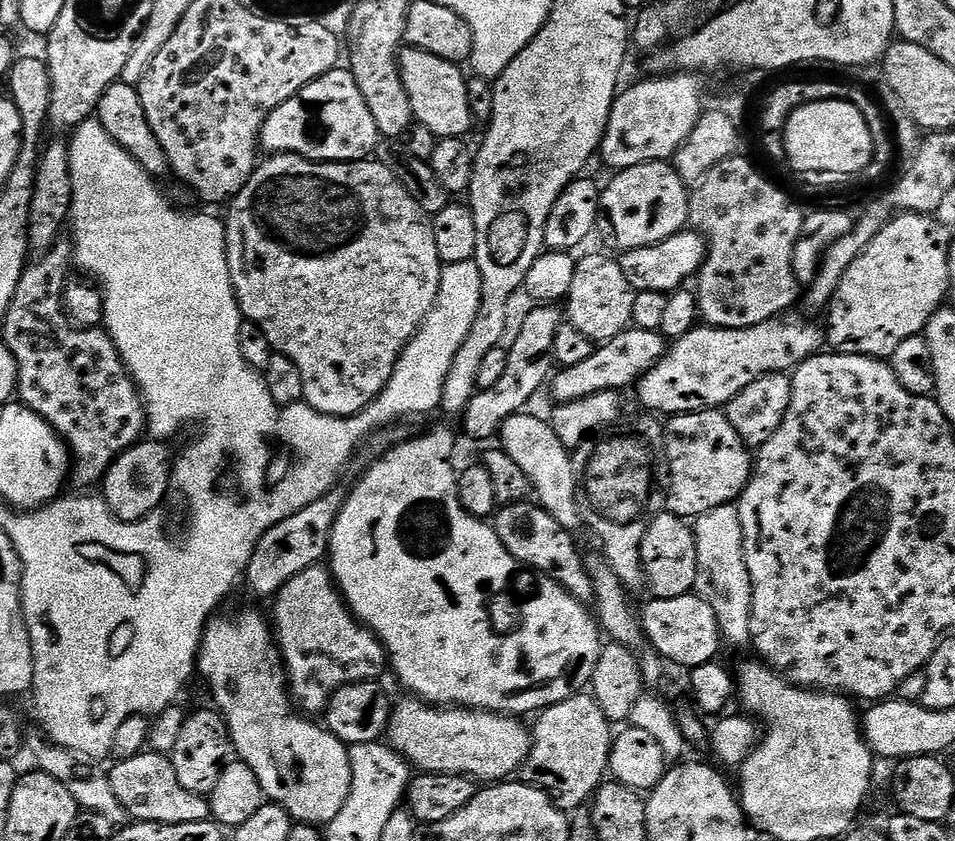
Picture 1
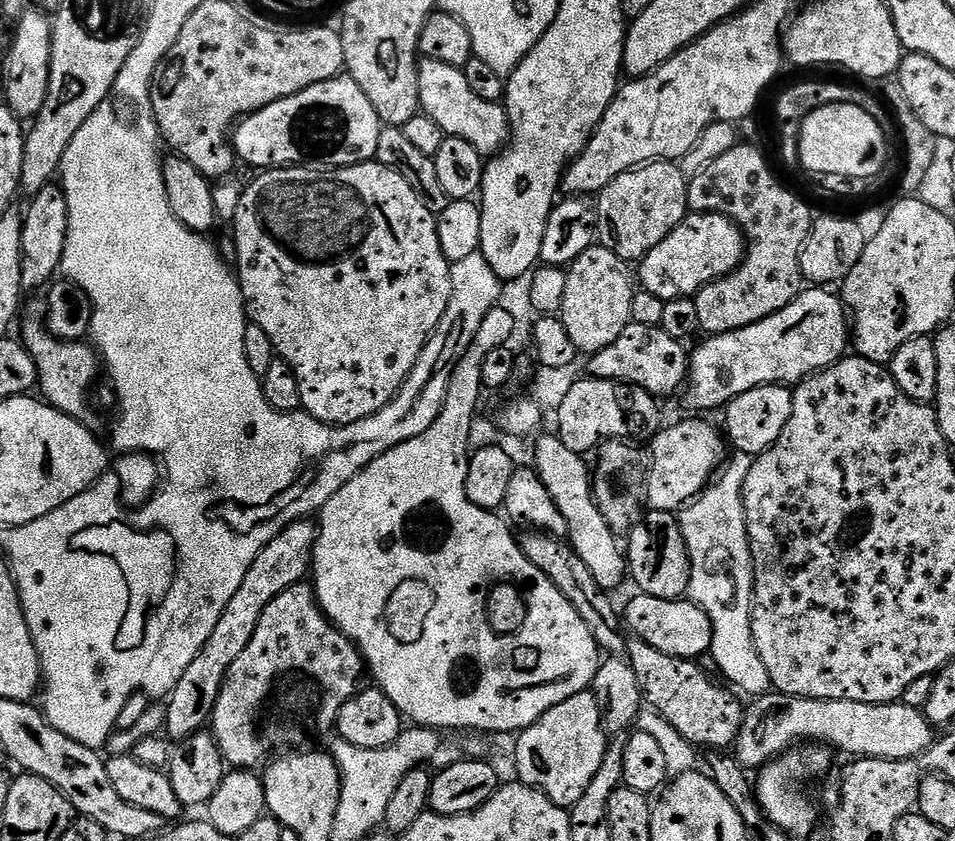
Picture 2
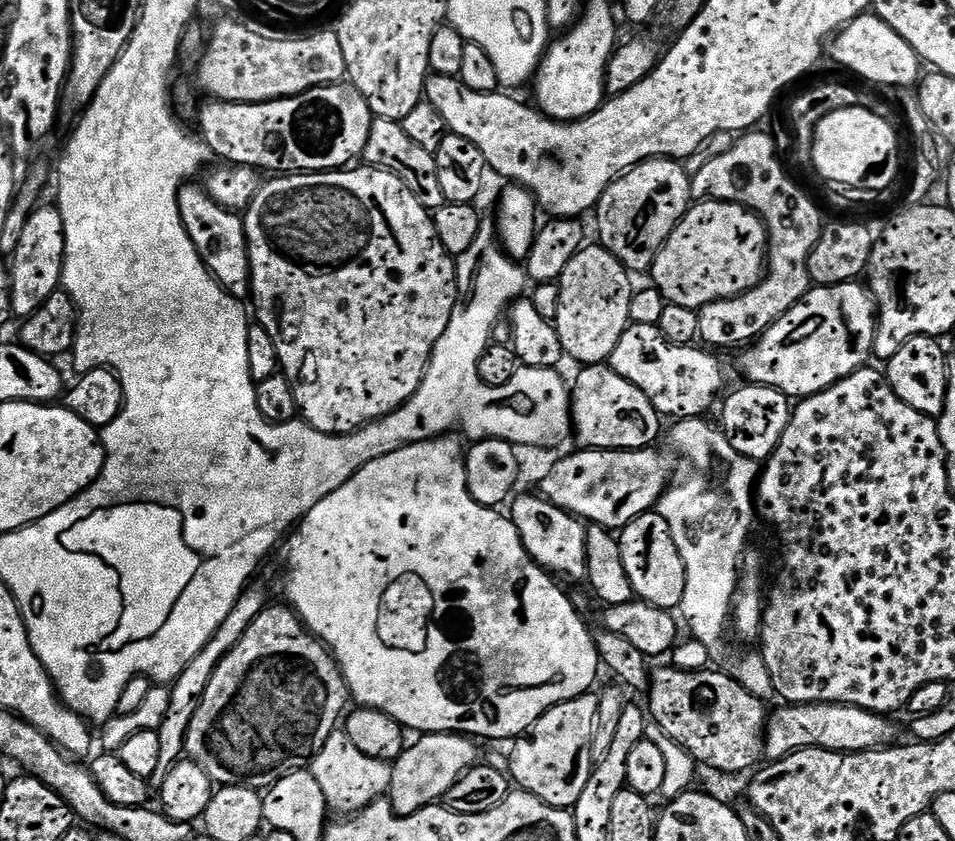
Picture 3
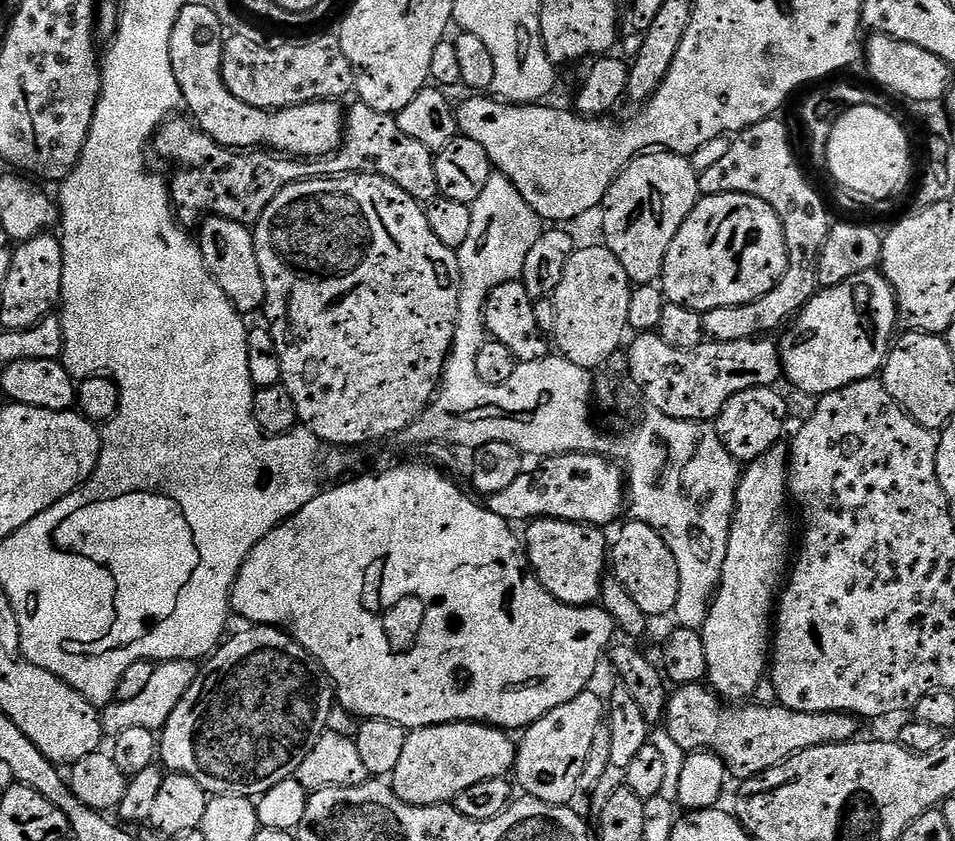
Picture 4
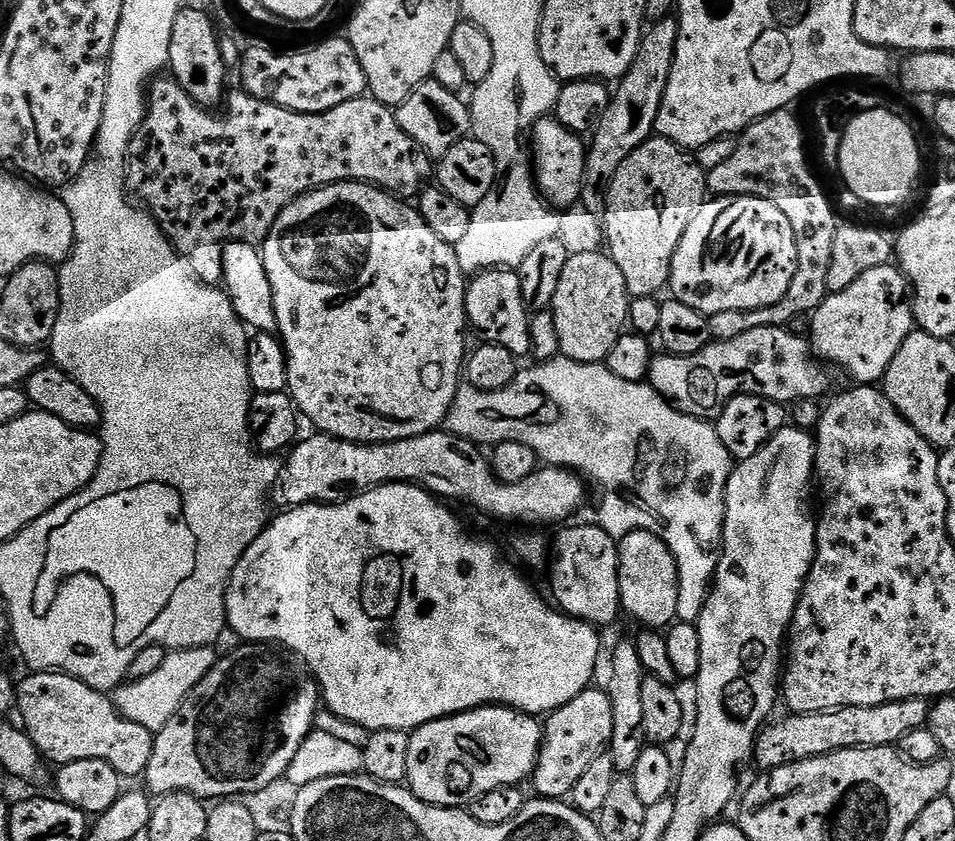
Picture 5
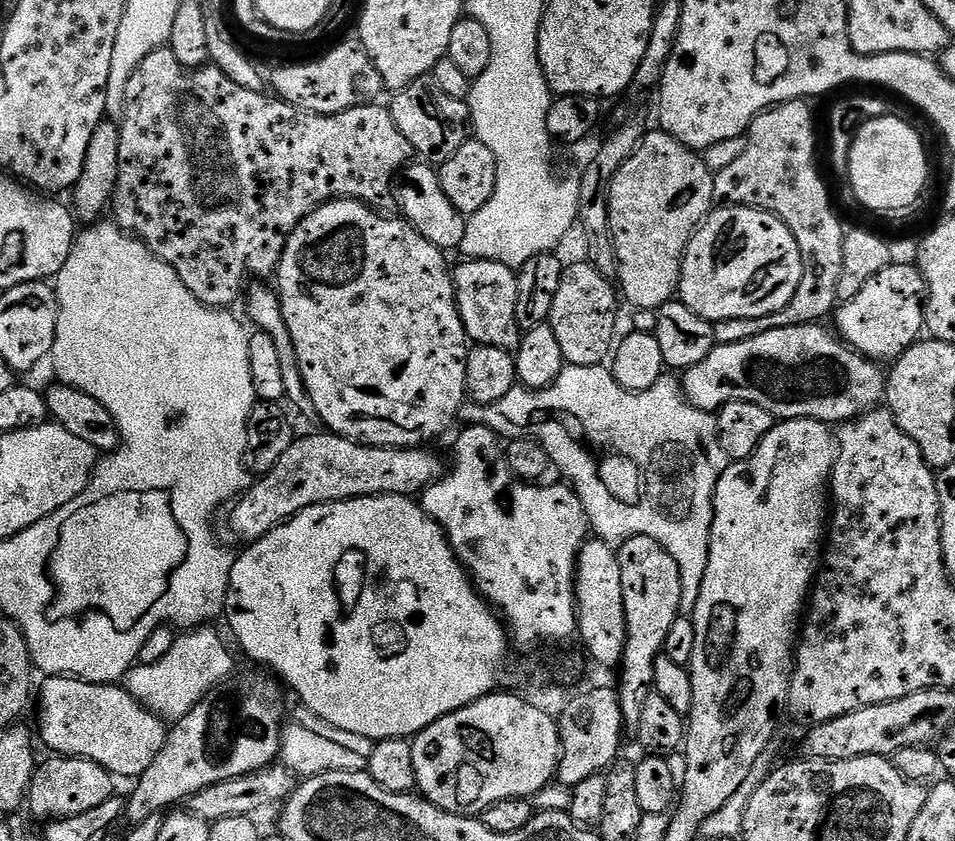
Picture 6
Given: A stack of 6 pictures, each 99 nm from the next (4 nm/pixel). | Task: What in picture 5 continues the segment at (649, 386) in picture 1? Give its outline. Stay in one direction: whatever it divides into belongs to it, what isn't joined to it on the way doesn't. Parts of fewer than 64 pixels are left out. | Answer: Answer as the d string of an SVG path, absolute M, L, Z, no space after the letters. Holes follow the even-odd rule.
M895 263L874 266L858 282L846 286L846 290L829 294L811 313L811 320L813 353L825 365L837 364L842 371L849 372L857 385L872 386L883 381L894 354L898 354L898 346L914 330L912 289Z

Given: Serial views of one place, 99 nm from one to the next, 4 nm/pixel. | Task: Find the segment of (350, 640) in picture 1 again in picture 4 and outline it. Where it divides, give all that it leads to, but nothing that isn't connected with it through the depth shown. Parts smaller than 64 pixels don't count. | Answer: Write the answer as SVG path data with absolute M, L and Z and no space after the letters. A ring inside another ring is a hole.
M248 626L245 632L240 632L236 637L225 639L220 647L212 653L210 663L212 669L208 672L208 677L199 685L200 697L196 700L196 705L191 708L188 702L179 704L174 710L174 714L170 714L170 718L164 724L162 731L158 736L158 760L161 765L169 773L183 772L185 776L192 776L199 784L204 787L204 791L212 796L247 796L249 798L259 798L265 792L269 792L274 786L278 786L278 782L293 779L296 771L302 766L302 762L306 762L306 754L310 754L310 750L314 750L314 746L318 743L324 733L329 731L332 720L332 707L337 707L336 685L332 683L332 679L326 674L326 670L314 657L307 652L304 647L299 644L292 636L289 636L285 629L269 628L267 626Z

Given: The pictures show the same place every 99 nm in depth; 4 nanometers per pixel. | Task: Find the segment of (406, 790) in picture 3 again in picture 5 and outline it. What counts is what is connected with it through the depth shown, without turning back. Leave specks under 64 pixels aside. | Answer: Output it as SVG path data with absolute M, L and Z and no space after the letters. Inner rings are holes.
M485 706L447 716L411 733L406 784L422 802L467 809L490 790L523 785L536 768L543 740L541 721L515 708Z

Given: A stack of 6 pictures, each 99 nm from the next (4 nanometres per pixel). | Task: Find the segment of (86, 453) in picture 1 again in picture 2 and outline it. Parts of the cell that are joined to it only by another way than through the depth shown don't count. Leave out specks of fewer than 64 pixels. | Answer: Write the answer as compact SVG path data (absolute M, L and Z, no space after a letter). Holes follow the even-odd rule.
M25 303L19 324L18 339L30 354L30 358L34 358L39 395L62 414L70 415L84 425L94 425L96 416L88 405L88 395L96 384L96 375L102 372L102 361L95 347L88 342L56 339L48 329L46 308L43 303Z

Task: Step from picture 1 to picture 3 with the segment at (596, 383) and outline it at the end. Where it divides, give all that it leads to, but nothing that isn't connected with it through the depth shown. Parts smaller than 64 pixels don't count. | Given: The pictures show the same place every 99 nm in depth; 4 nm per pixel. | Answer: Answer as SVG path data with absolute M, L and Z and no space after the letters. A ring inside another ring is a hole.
M629 323L627 330L622 334L622 338L618 338L618 346L614 346L614 354L610 354L610 358L606 363L613 368L615 374L620 374L627 382L632 382L634 386L640 387L646 397L652 400L653 406L660 412L661 417L668 418L668 416L672 416L671 418L690 420L708 414L704 412L711 410L716 395L718 395L718 400L721 393L725 391L724 368L720 365L720 360L716 356L719 355L713 354L700 346L671 344L660 333L657 325Z

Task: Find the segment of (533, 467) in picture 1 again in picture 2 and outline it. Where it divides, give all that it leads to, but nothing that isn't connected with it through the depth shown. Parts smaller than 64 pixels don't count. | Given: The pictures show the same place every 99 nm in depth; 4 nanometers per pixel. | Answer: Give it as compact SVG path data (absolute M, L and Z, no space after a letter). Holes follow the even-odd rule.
M540 434L535 440L534 471L550 492L550 498L554 498L554 506L558 506L562 518L566 518L567 543L586 562L590 574L594 574L594 582L602 589L613 590L629 575L628 562L621 537L609 526L592 499L589 465L583 464L580 454L568 450L557 435Z

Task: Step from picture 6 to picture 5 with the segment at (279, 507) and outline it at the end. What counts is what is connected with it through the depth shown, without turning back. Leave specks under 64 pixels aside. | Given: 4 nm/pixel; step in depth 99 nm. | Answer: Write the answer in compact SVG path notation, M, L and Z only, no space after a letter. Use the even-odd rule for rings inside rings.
M447 430L381 444L355 444L333 436L312 435L316 436L309 440L301 439L287 453L288 461L283 461L280 481L274 489L275 503L277 500L284 504L280 506L313 502L335 504L371 488L380 488L383 484L417 484L437 498L448 502L465 500L478 511L497 516L500 520L509 520L512 524L560 526L571 521L568 519L584 504L585 481L571 468L540 466L530 474L530 478L522 478L522 482L502 484L492 473L489 457L480 456L481 449L477 445Z

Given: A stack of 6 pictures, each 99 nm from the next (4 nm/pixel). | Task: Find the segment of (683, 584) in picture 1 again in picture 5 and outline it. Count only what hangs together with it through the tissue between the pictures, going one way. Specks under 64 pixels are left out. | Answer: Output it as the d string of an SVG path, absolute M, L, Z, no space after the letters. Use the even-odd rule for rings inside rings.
M631 532L618 542L618 586L623 615L633 616L648 630L664 630L676 620L680 605L680 575L676 559L662 538L649 532Z

